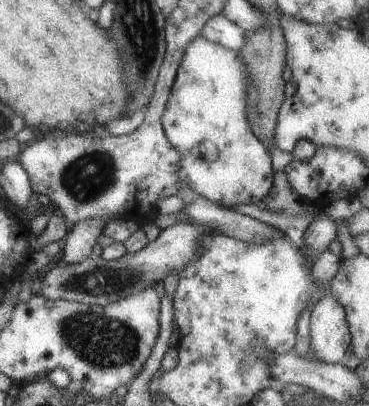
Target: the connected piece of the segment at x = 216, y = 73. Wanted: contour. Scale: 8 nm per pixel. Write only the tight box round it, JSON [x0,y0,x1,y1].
[160,36,274,208]

